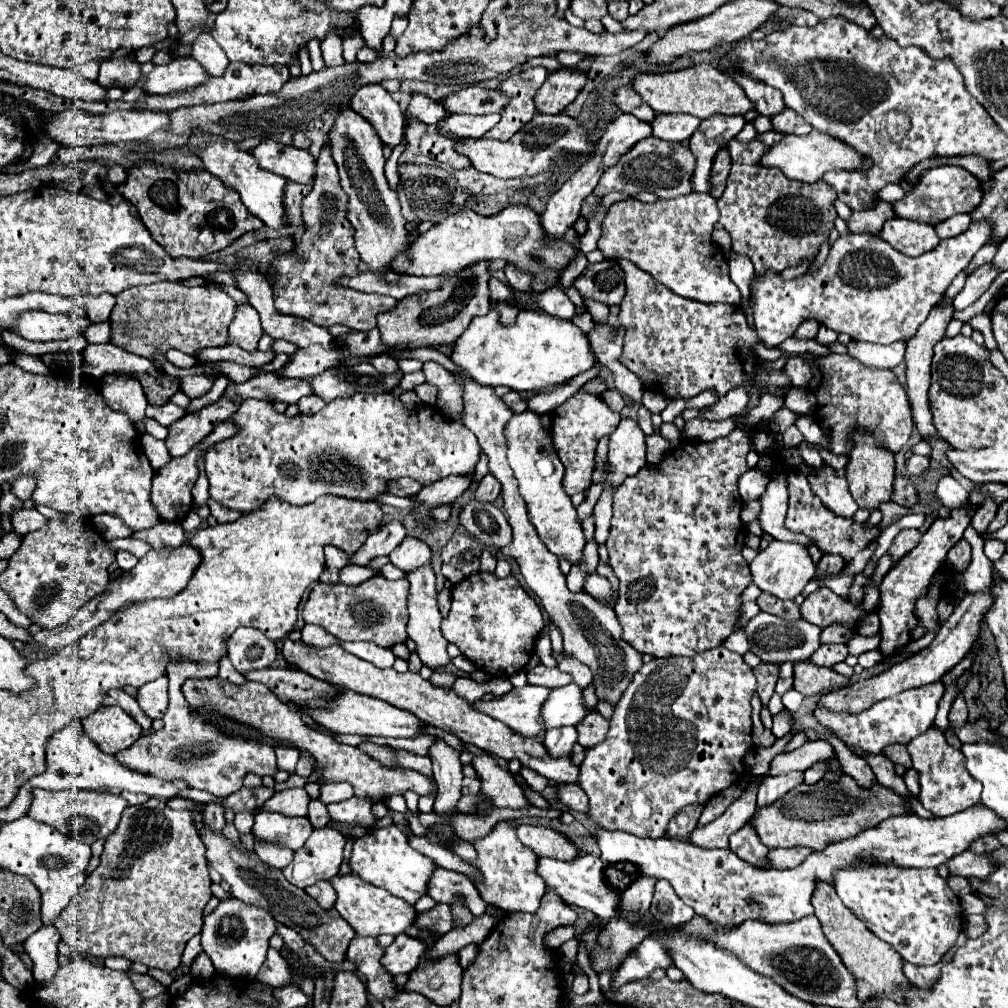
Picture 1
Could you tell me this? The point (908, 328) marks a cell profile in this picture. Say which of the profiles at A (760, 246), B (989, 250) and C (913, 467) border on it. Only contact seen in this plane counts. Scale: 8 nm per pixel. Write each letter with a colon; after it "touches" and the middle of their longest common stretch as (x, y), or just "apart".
A: touches (767, 270)
B: touches (974, 254)
C: apart

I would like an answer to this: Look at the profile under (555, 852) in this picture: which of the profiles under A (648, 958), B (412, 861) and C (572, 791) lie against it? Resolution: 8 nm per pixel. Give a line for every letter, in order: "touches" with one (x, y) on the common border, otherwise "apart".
A: apart
B: apart
C: apart

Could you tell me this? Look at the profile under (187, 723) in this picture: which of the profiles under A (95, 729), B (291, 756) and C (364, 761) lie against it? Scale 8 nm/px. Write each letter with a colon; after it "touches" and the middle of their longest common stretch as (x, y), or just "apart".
A: touches (128, 746)
B: touches (275, 756)
C: touches (185, 697)

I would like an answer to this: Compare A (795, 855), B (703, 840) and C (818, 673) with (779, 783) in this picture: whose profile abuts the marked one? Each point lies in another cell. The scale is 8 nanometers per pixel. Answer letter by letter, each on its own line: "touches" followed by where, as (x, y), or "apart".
A: apart
B: touches (756, 794)
C: apart

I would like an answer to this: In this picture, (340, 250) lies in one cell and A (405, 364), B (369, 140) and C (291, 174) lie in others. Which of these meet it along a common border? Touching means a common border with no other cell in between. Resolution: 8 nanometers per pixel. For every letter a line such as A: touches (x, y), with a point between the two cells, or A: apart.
A: apart
B: touches (346, 202)
C: touches (315, 170)

